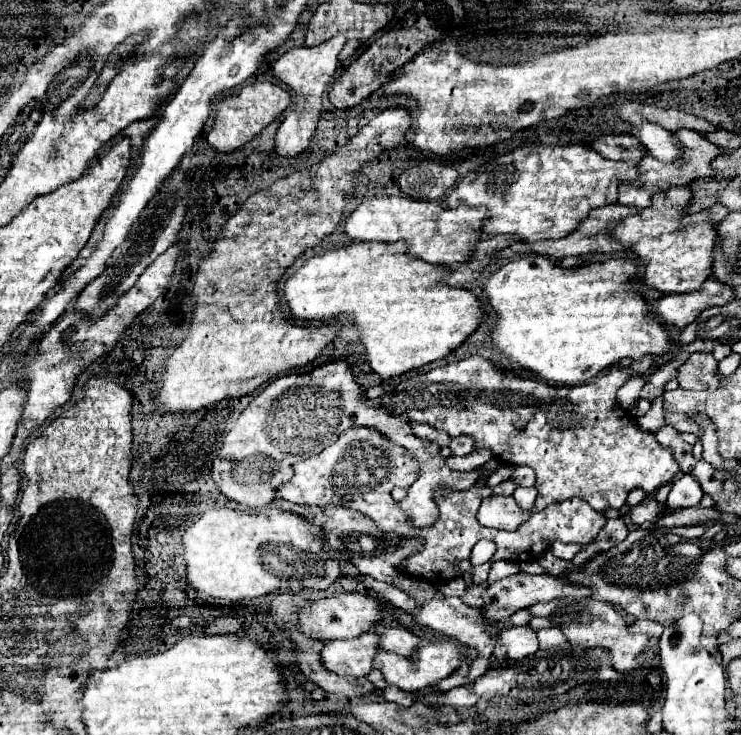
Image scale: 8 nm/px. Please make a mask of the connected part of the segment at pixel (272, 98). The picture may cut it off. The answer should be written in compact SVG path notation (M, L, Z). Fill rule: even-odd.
M253 83L249 87L243 87L239 95L233 95L217 105L217 117L211 133L207 135L209 145L219 153L231 153L241 149L247 141L251 141L255 135L261 133L271 121L275 121L291 103L291 97L287 89L273 85L273 83Z

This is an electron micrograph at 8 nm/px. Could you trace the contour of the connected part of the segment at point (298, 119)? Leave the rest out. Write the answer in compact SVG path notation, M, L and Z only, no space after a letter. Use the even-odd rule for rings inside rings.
M339 33L335 37L331 37L329 41L317 45L317 47L297 47L287 51L285 55L281 55L275 65L273 65L273 73L275 77L279 77L291 91L293 91L293 113L287 113L287 117L283 119L283 123L277 129L277 137L275 137L275 147L273 151L281 157L295 157L303 151L309 149L311 139L315 137L315 129L317 129L317 121L321 117L321 101L323 95L329 91L329 85L335 77L337 71L337 55L341 53L345 45L345 35Z

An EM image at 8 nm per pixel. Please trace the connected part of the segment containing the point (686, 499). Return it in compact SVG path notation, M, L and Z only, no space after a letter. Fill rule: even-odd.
M683 475L681 479L675 481L669 497L667 497L667 507L681 509L681 507L697 507L703 497L703 489L699 481L693 475Z

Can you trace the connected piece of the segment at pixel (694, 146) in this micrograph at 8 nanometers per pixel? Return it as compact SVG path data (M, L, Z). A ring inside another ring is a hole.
M681 129L681 131L675 131L679 133L679 141L685 145L685 155L683 159L679 161L673 161L673 163L663 163L651 155L645 155L641 159L641 163L637 165L639 173L641 173L641 187L633 187L633 185L621 185L619 187L619 203L621 205L633 205L637 209L645 209L651 205L651 199L655 193L665 193L669 187L677 187L677 185L689 185L691 181L695 179L701 179L701 177L713 177L713 169L711 169L711 161L713 157L725 153L721 147L709 143L703 135L699 135L697 131L687 131L687 129Z

